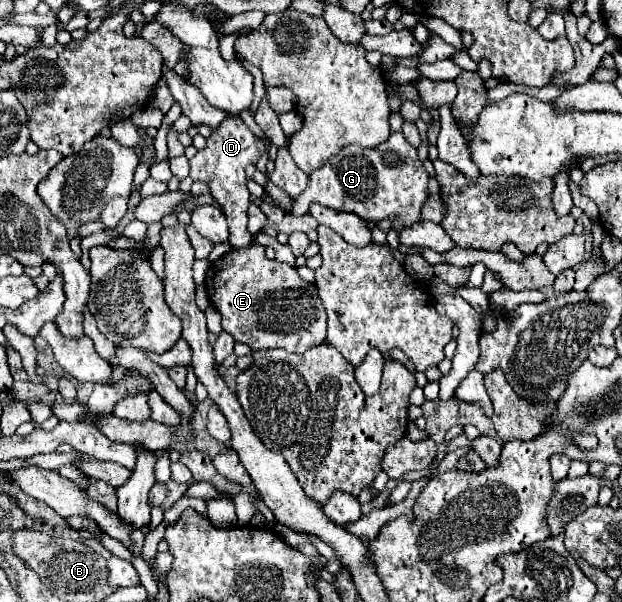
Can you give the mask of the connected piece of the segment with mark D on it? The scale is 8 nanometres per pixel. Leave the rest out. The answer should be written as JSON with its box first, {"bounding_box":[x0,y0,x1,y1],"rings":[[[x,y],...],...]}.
{"bounding_box":[190,117,266,247],"rings":[[[230,117],[212,133],[206,149],[198,151],[190,159],[192,181],[202,181],[208,185],[212,199],[220,205],[222,213],[228,219],[232,247],[244,247],[244,245],[248,245],[248,241],[252,241],[252,235],[246,229],[246,223],[248,223],[246,209],[250,205],[250,193],[246,189],[244,167],[250,163],[256,165],[256,161],[260,159],[264,149],[266,149],[266,145],[242,123],[240,117]]]}

